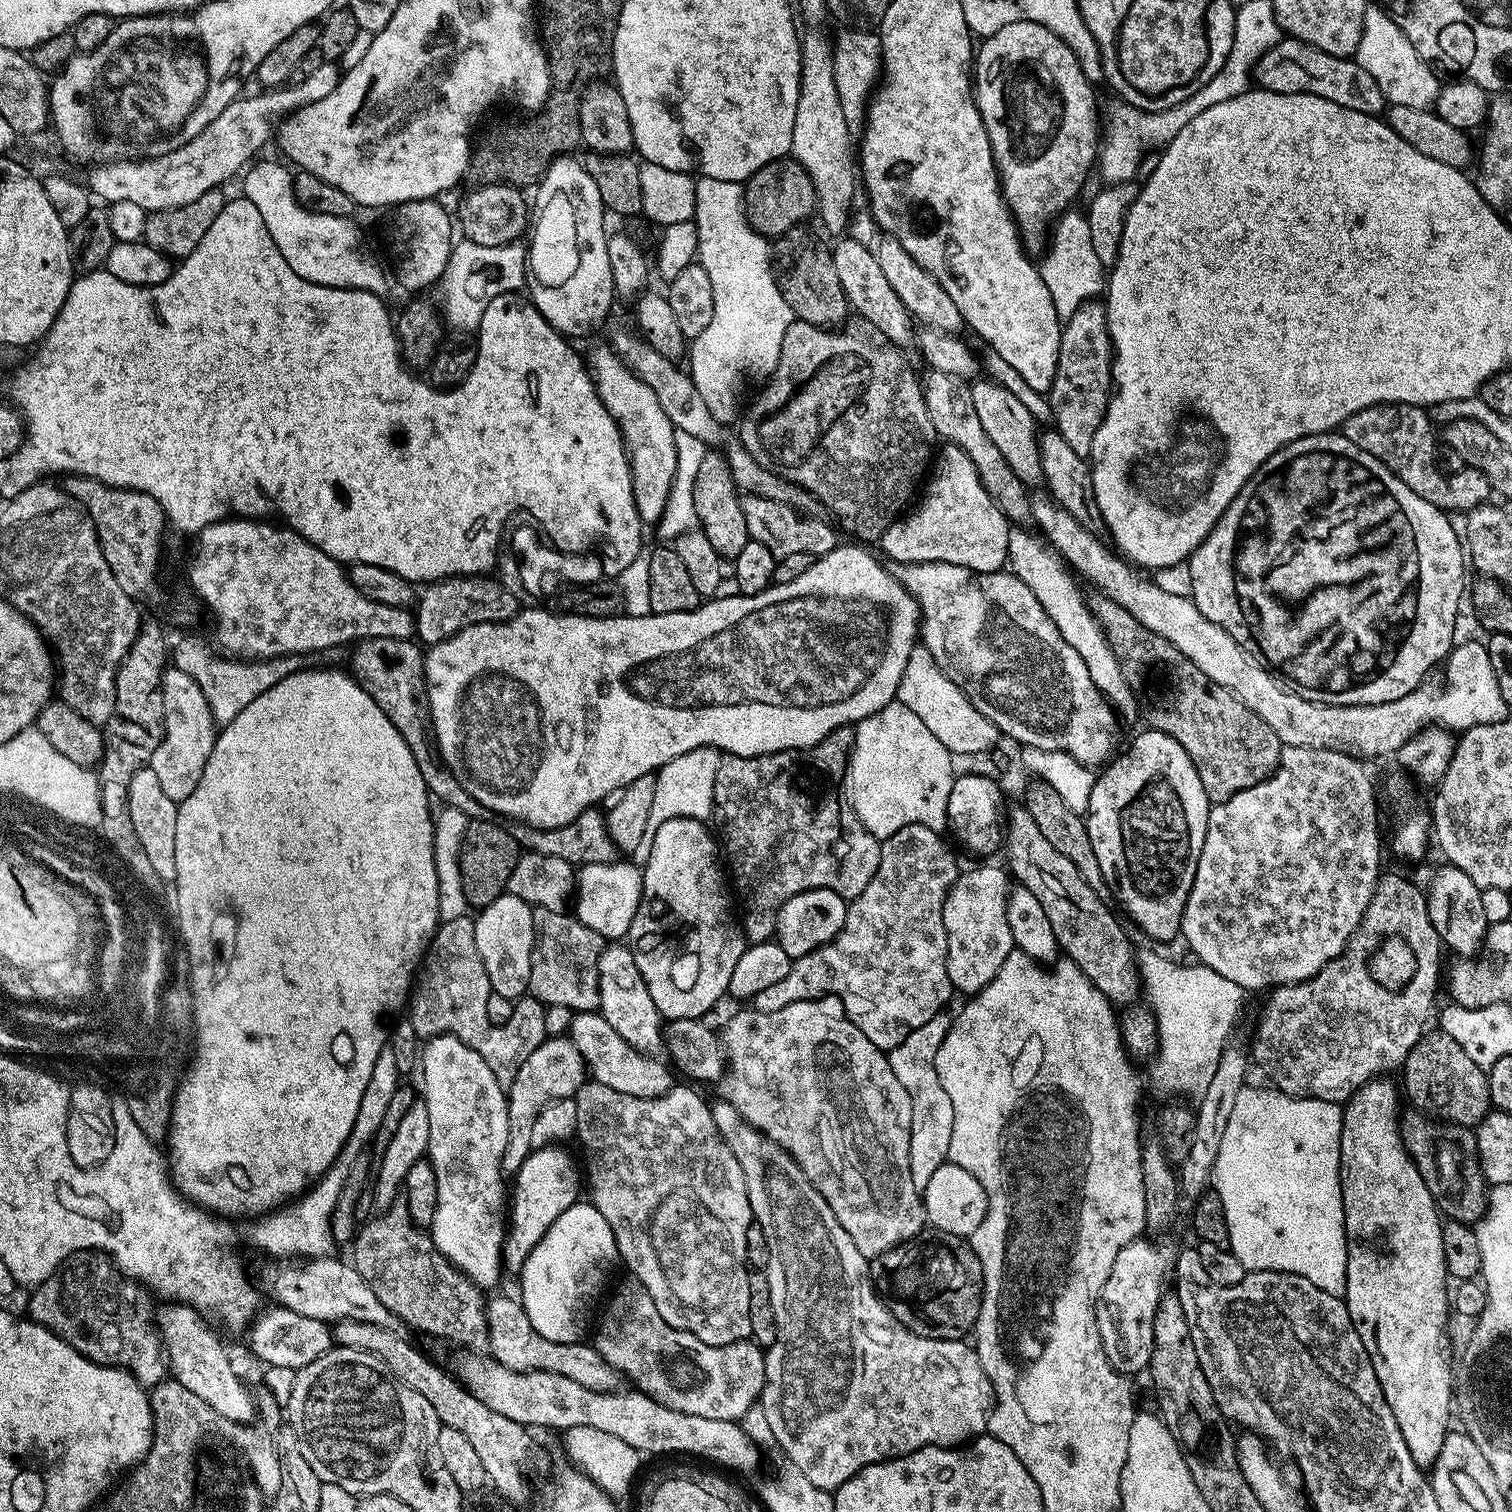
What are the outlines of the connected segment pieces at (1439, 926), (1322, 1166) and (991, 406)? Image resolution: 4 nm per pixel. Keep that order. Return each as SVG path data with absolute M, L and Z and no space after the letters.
M1443 866L1432 876L1428 888L1426 884L1426 895L1428 897L1428 913L1430 914L1430 922L1434 926L1434 930L1438 930L1440 935L1440 943L1445 949L1448 948L1460 958L1472 958L1477 955L1479 948L1483 949L1486 944L1489 922L1486 918L1484 907L1482 906L1482 890L1475 882L1462 874L1462 870L1451 866Z
M1245 1086L1238 1094L1238 1099L1234 1101L1234 1110L1230 1113L1230 1119L1226 1126L1222 1137L1222 1146L1218 1149L1218 1158L1214 1161L1214 1170L1210 1181L1211 1187L1222 1198L1222 1206L1226 1210L1226 1226L1228 1227L1228 1247L1231 1248L1234 1258L1238 1258L1238 1262L1242 1262L1245 1273L1250 1272L1289 1272L1290 1274L1298 1274L1302 1278L1306 1278L1310 1282L1314 1282L1314 1286L1318 1286L1318 1290L1326 1290L1326 1294L1334 1294L1343 1297L1346 1290L1346 1262L1348 1261L1348 1247L1346 1246L1346 1226L1344 1225L1344 1203L1342 1202L1342 1190L1340 1189L1340 1139L1342 1138L1342 1118L1344 1117L1341 1105L1334 1102L1322 1102L1314 1098L1298 1098L1297 1096L1287 1096L1285 1092L1277 1092L1271 1086L1265 1088L1252 1088Z
M976 378L971 381L971 385L970 398L974 398L974 410L986 430L986 435L990 437L990 442L998 446L998 451L1002 453L1002 458L1006 458L1010 470L1014 470L1014 474L1024 485L1039 485L1044 475L1040 461L1038 425L1034 417L1010 390L995 381L989 378Z

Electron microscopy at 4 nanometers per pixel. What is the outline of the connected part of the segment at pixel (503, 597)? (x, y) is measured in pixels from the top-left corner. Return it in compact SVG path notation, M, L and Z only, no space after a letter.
M447 576L444 580L434 580L419 593L418 603L414 608L414 619L416 622L415 635L419 643L431 646L458 634L466 626L474 626L482 622L502 622L514 618L522 610L521 597L514 593L505 591L499 579L483 576Z

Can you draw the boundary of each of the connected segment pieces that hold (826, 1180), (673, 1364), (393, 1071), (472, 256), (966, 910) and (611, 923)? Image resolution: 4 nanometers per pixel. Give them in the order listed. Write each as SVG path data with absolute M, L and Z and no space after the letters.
M820 996L816 1000L790 1002L790 1006L782 1006L782 1010L747 1011L734 1013L729 1018L724 1032L722 1031L726 1067L724 1075L718 1081L719 1099L734 1106L734 1110L742 1114L746 1123L758 1129L763 1136L769 1136L782 1151L791 1154L796 1165L814 1186L814 1190L818 1190L818 1194L826 1198L830 1210L834 1210L838 1222L842 1222L842 1230L846 1230L846 1234L854 1238L858 1254L871 1258L919 1236L925 1227L926 1217L922 1193L914 1190L914 1178L910 1178L910 1094L906 1094L902 1082L898 1082L898 1074L890 1070L885 1049L874 1046L874 1042L870 1042L870 1038L866 1038L866 1034L862 1034L862 1030L858 1030L854 1022L850 1022L842 1002L836 996Z
M635 1278L617 1290L600 1320L600 1329L594 1339L596 1352L621 1377L633 1380L635 1387L647 1396L656 1400L670 1410L681 1411L682 1414L696 1414L708 1419L726 1419L743 1421L744 1415L760 1399L760 1391L764 1385L764 1352L759 1344L751 1339L739 1340L726 1346L710 1346L694 1334L686 1330L678 1330L658 1314L658 1306L650 1298L650 1294Z
M387 1046L382 1050L382 1054L378 1054L378 1062L374 1062L374 1074L370 1074L370 1082L366 1082L366 1090L362 1094L362 1106L358 1108L358 1118L354 1120L354 1130L350 1130L350 1138L345 1142L344 1149L338 1154L338 1158L332 1163L324 1175L319 1177L318 1182L313 1183L307 1189L305 1195L299 1197L296 1209L300 1211L300 1216L288 1216L288 1228L296 1228L296 1220L300 1220L300 1236L296 1236L296 1232L288 1232L288 1258L324 1258L329 1255L328 1252L334 1245L334 1217L336 1215L336 1203L342 1194L342 1186L346 1186L346 1182L350 1178L350 1170L354 1170L354 1166L361 1159L360 1156L373 1143L375 1135L378 1134L379 1127L382 1126L382 1120L389 1109L390 1102L393 1101L394 1092L402 1085L402 1073L398 1070L398 1058L394 1058L394 1050L390 1050Z
M461 239L453 247L449 264L438 284L444 291L442 316L456 330L479 329L486 314L486 306L507 292L519 293L526 284L526 248L523 243L506 246L478 246L474 242Z
M992 862L981 863L984 864L981 868L972 868L969 872L961 871L957 875L954 886L948 891L948 897L942 910L948 939L948 973L953 989L957 993L975 994L984 989L996 977L998 970L1002 970L1002 962L1006 962L1006 958L1014 950L1010 922L1006 922L1010 876L1003 867L995 868L994 865L988 863Z
M613 862L611 864L582 864L574 876L574 901L576 909L574 915L582 922L582 926L590 926L599 936L608 942L620 942L627 937L634 914L640 905L642 890L644 889L644 873L631 862Z

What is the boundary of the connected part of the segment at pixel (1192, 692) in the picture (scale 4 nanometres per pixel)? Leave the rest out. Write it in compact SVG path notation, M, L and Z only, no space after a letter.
M1093 591L1091 595L1087 597L1088 608L1108 639L1110 650L1122 670L1122 678L1126 678L1126 682L1136 693L1142 716L1152 723L1149 725L1155 731L1170 734L1170 738L1174 738L1178 746L1182 746L1182 750L1190 754L1190 762L1194 762L1194 770L1198 770L1198 778L1202 778L1202 786L1212 804L1221 804L1275 773L1280 767L1282 745L1278 734L1274 734L1274 730L1270 730L1270 726L1266 726L1266 722L1262 722L1262 718L1258 718L1254 710L1250 710L1237 696L1230 694L1230 690L1206 678L1206 674L1202 674L1202 670L1198 670L1198 666L1194 666L1194 662L1190 662L1190 658L1186 658L1182 650L1170 646L1166 638L1158 638L1154 630L1146 630L1146 626L1142 626L1138 618L1126 614L1126 610L1118 606L1118 602L1101 592Z

